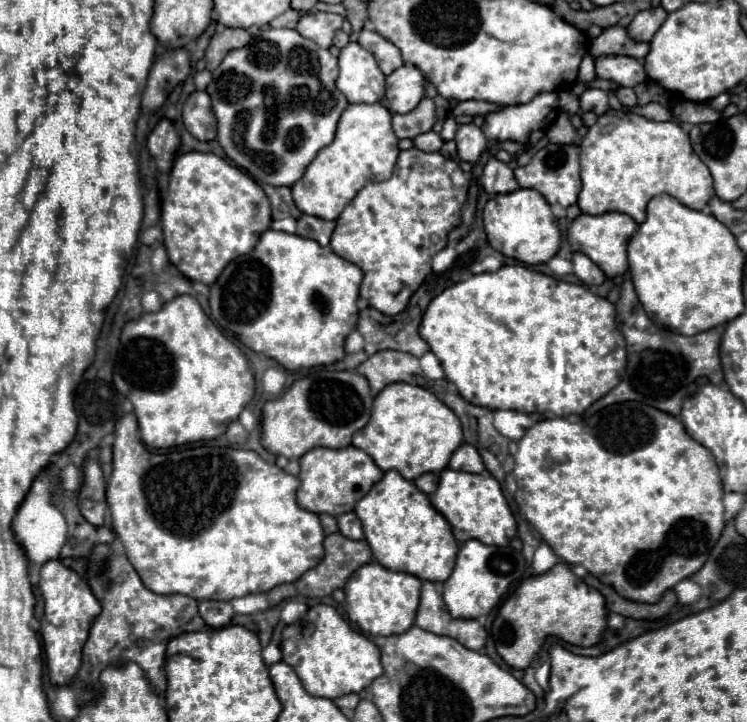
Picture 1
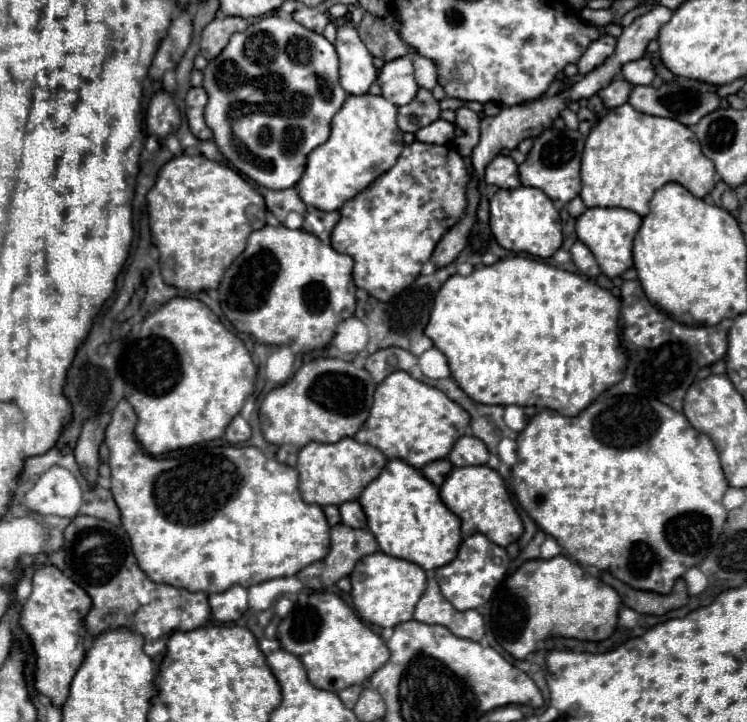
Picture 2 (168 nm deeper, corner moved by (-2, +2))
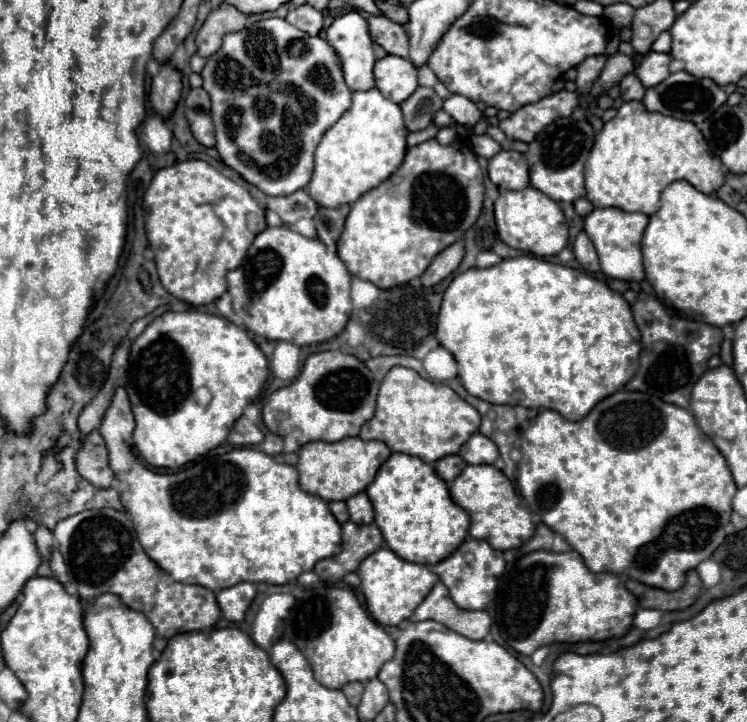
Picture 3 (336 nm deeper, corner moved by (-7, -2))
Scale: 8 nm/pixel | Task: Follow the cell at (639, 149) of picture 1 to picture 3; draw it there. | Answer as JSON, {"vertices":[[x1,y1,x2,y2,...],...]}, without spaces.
{"vertices":[[631,100,625,102,619,110,617,116,605,122,603,130,595,136,595,144,591,148,589,160,585,164,585,188,587,188,587,198,593,202,597,208,623,208,625,212,643,212,643,214,655,214,659,208,659,196,663,188,675,180,687,180,693,184,699,192,703,194,715,194,723,180,725,180,725,168,719,156,715,156,703,134,695,124,689,120,677,120,659,112,649,112,643,102]]}

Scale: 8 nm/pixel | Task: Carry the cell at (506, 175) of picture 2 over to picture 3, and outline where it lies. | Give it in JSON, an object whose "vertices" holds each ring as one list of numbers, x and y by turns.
{"vertices":[[501,150,489,158,489,178,499,190,523,190,529,186,527,158,515,150]]}

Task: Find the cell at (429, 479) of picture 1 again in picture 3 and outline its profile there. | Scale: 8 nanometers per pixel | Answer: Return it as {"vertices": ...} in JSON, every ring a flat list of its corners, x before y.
{"vertices":[[451,454,451,456,443,456,435,462,435,470,439,472,439,476,443,476,445,482,455,480,455,476,459,476,459,472,467,466,467,462,459,456,459,454]]}

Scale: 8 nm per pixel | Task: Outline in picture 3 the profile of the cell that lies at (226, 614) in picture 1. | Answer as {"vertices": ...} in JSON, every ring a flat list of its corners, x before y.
{"vertices":[[239,582,231,588,217,592,217,602,221,606,221,612,227,620,239,622,243,620,247,608,251,606,253,598,257,594,257,584,253,582]]}

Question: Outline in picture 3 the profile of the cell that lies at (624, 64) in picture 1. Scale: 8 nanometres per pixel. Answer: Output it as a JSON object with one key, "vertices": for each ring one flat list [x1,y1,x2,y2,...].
{"vertices":[[649,52,649,54,645,54,643,62,637,66,635,72,637,72,639,80,643,82,643,86,651,88,669,76,669,62,671,62,671,54]]}

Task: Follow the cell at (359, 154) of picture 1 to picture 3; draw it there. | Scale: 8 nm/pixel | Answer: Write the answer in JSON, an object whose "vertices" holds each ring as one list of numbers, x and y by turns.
{"vertices":[[377,88,353,92,351,108,331,126,315,150,315,170,307,186,311,198,325,208,353,204,359,196,387,180,407,152,407,128,399,104,385,98]]}

